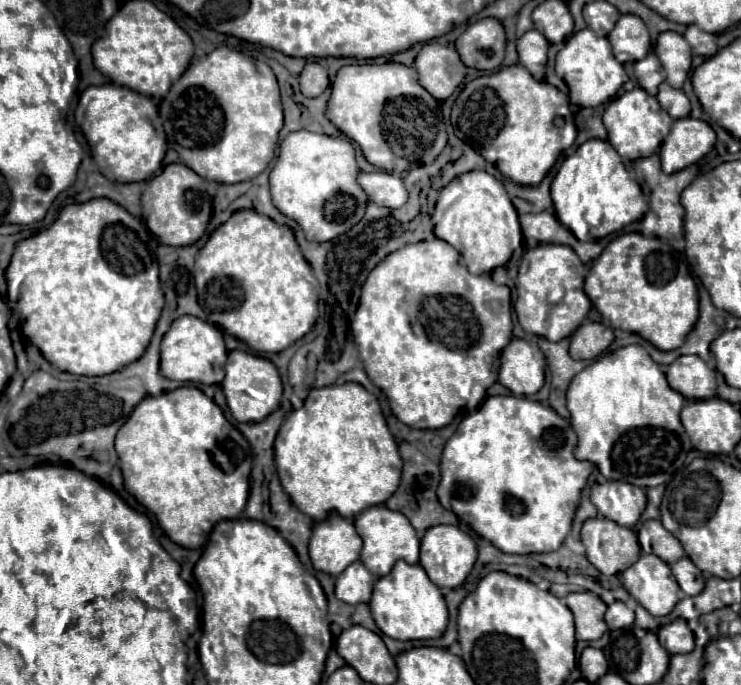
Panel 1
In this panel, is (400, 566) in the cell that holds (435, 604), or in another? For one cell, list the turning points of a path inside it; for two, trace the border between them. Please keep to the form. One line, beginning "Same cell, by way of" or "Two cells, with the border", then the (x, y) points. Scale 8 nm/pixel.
Same cell, by way of (428, 601), (418, 576)

